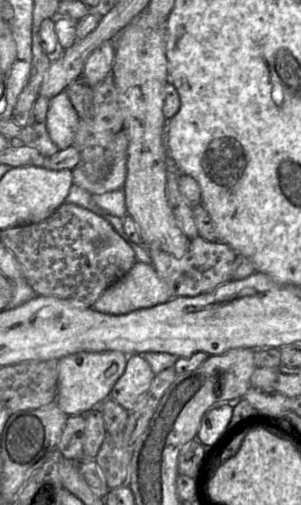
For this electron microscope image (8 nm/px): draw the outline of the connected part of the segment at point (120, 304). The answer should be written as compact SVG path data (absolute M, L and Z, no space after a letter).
M136 262L122 278L111 284L92 305L98 312L122 315L129 312L153 307L172 298L168 285L160 278L153 264Z

